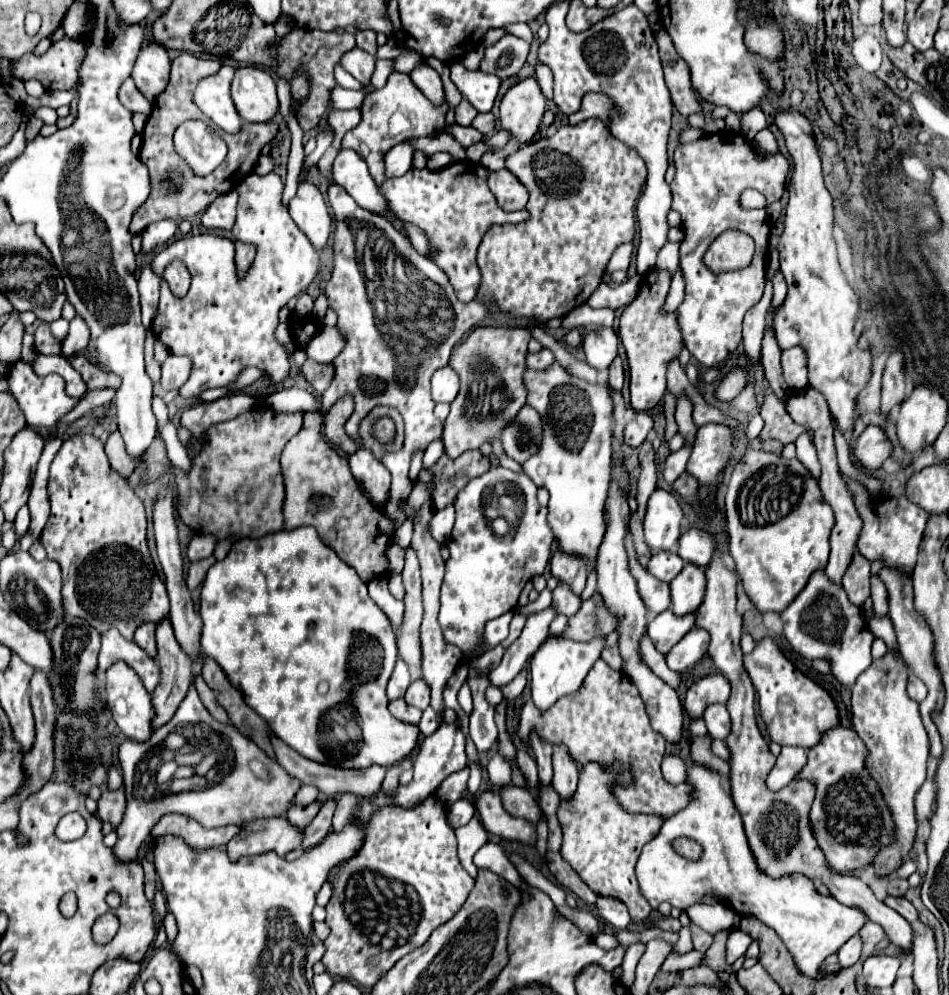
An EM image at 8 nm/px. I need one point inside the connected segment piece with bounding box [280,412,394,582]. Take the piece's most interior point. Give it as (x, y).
(320, 491)

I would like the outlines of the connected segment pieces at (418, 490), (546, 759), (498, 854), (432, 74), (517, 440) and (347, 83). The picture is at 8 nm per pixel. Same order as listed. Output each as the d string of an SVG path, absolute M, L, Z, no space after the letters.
M414 484L412 494L410 494L410 498L408 498L408 504L410 504L414 510L418 510L420 504L424 504L424 502L428 502L428 500L430 500L430 490L428 490L428 486Z
M536 734L530 736L530 746L532 754L538 762L538 774L540 774L540 784L550 786L552 784L552 746L540 740Z
M488 842L484 844L478 854L473 858L474 864L477 868L486 868L496 874L500 874L502 878L506 878L512 886L520 888L522 886L522 878L518 874L518 870L514 868L514 864L506 858L506 854L502 852L502 846L500 844L494 844L494 842Z
M418 64L412 72L410 72L412 82L416 84L416 78L420 80L420 90L424 92L424 96L434 102L434 104L442 104L444 102L444 88L442 88L442 80L438 76L436 70L432 70L428 64Z
M528 404L520 408L520 414L504 426L500 442L504 446L504 452L514 458L516 462L526 462L530 456L540 450L542 442L542 416Z
M339 63L335 66L334 76L336 78L337 85L340 85L343 88L361 90L365 86L348 74Z

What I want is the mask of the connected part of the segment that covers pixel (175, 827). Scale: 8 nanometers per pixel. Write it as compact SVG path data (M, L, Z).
M168 814L164 818L160 818L160 822L156 822L156 826L150 830L150 838L162 838L162 836L178 836L182 838L188 846L196 848L196 850L210 850L210 848L218 848L224 850L226 844L240 834L240 826L224 826L224 828L212 828L206 830L204 826L200 826L196 820L182 816L182 814Z

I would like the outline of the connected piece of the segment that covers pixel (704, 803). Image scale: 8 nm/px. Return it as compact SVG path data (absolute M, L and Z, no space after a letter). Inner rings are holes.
M686 760L686 764L686 782L692 786L692 800L686 808L666 818L658 836L644 846L636 864L640 892L646 896L652 908L658 908L662 902L670 902L674 908L686 910L702 902L704 896L714 896L728 902L728 906L732 906L738 914L754 916L770 926L794 956L794 962L802 974L820 978L824 958L834 954L864 926L864 912L856 906L844 906L832 896L818 894L814 884L802 874L774 880L758 872L756 860L746 842L742 818L734 808L722 776L698 762ZM678 836L698 838L704 848L698 862L686 860L672 850L672 840Z

